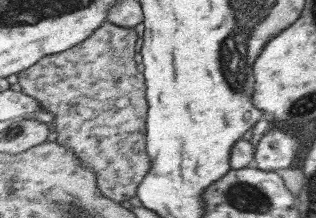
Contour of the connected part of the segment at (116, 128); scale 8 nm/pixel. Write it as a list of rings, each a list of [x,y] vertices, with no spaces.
[[[105,21],[87,39],[69,51],[39,60],[29,69],[17,73],[19,84],[27,95],[41,99],[42,107],[55,114],[51,122],[61,145],[70,147],[80,157],[83,165],[97,174],[98,186],[113,201],[129,201],[138,197],[138,189],[152,169],[147,151],[147,119],[149,101],[146,98],[146,77],[137,71],[135,45],[139,35],[134,28],[113,25]]]

